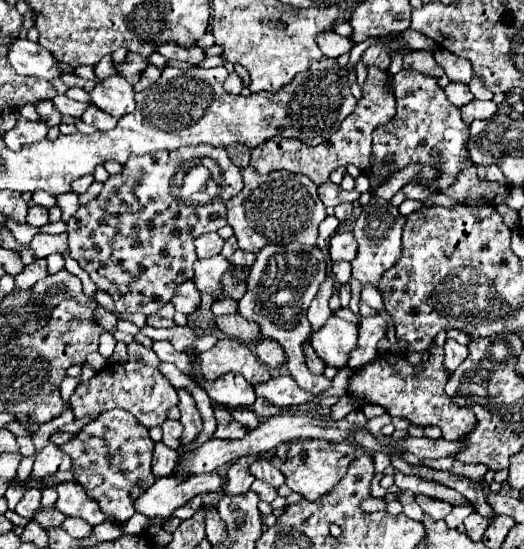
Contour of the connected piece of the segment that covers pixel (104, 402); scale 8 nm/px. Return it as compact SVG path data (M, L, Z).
M138 342L128 344L128 360L122 364L106 364L102 370L98 370L88 382L80 384L74 394L70 396L70 406L74 412L74 418L86 418L86 416L98 416L104 410L122 408L136 416L136 420L146 426L160 426L166 420L166 412L178 404L178 392L166 384L166 378L158 370L158 356L144 348Z

